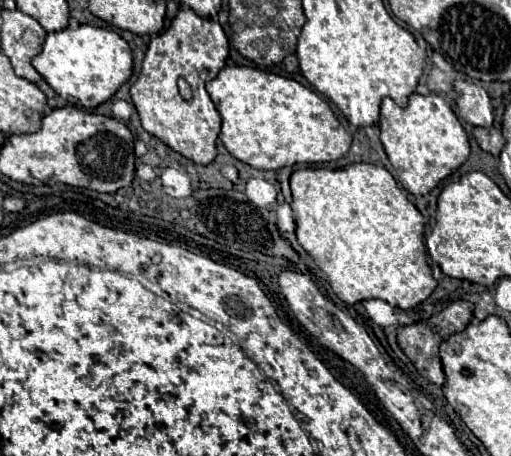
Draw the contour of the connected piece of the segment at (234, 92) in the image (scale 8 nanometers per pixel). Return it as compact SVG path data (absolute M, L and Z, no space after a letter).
M226 66L220 74L206 84L206 90L222 116L220 140L226 150L244 164L258 170L278 170L294 164L322 164L340 160L348 150L352 136L344 130L340 120L334 116L328 102L314 90L302 86L292 78L284 78L260 68L250 66Z

